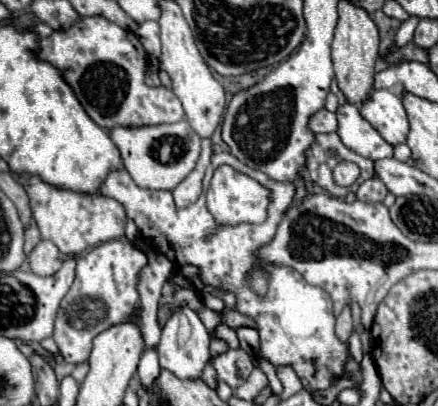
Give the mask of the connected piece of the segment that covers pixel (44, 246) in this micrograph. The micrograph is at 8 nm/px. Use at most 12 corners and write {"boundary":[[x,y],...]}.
{"boundary":[[40,240],[28,256],[38,276],[52,276],[62,254],[50,240]]}

